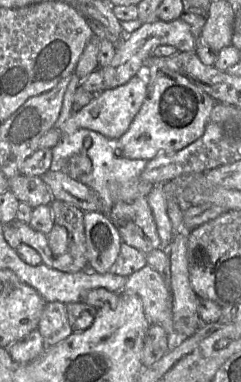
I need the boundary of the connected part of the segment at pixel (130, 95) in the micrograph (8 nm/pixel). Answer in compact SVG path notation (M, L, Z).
M143 75L132 77L126 84L113 89L104 89L62 125L59 130L52 128L32 145L33 150L53 148L65 134L72 134L78 129L88 129L111 139L119 139L130 127L139 112L147 94L147 78Z

